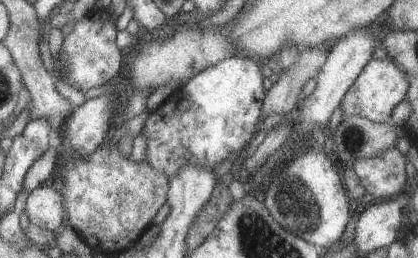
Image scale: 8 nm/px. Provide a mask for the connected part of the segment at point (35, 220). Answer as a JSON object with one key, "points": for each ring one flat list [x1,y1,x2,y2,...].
{"points":[[44,183,27,194,24,213,32,226,55,233,65,223,62,195,53,183]]}

